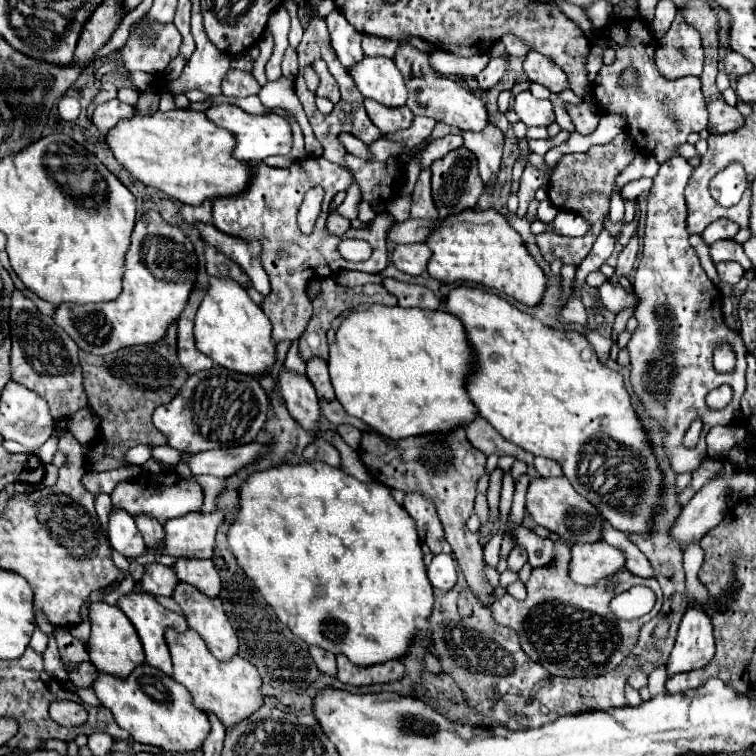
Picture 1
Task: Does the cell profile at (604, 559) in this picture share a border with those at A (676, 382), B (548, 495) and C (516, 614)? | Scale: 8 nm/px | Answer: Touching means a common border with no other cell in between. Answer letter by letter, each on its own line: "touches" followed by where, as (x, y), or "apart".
A: apart
B: touches (586, 543)
C: touches (583, 584)

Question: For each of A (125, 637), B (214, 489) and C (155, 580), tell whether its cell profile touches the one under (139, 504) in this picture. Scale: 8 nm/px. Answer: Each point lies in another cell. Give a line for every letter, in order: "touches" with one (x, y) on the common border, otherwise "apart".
A: apart
B: touches (203, 492)
C: apart

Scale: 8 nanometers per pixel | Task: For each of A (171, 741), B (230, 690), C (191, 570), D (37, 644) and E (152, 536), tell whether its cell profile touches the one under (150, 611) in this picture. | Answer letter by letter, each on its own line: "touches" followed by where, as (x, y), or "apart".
A: touches (158, 669)
B: touches (168, 647)
C: apart
D: apart
E: apart

